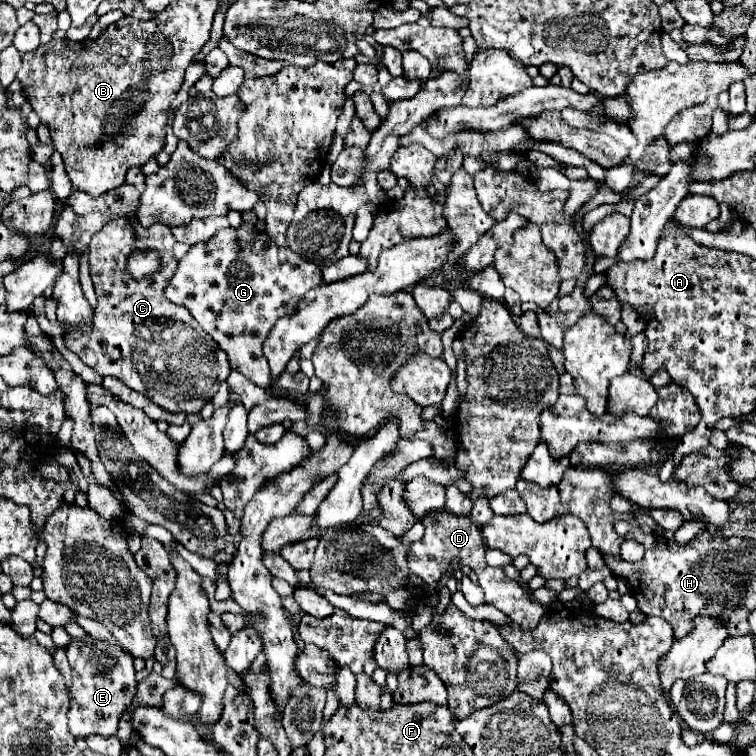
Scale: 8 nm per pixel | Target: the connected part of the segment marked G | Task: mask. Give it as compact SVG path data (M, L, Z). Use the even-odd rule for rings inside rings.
M242 223L238 229L234 227L222 229L210 241L194 245L186 253L186 257L178 261L178 269L164 293L172 303L186 307L192 313L192 317L198 321L198 325L216 339L216 343L226 351L230 367L234 371L242 373L256 385L268 389L272 379L270 379L270 369L268 369L268 361L264 357L262 345L268 333L272 331L272 327L276 325L276 321L280 317L290 317L296 309L298 299L308 289L320 283L322 283L322 277L320 277L318 265L304 261L300 255L292 253L292 249L288 247L276 245L264 231L258 231L254 225Z

